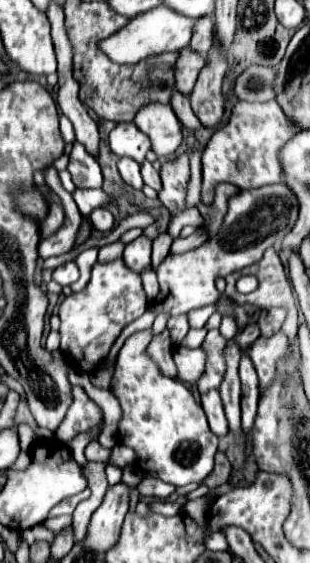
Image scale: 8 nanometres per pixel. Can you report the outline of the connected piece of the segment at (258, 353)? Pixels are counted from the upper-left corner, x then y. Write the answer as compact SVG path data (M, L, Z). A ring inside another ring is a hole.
M276 333L272 337L260 337L247 350L241 349L242 355L250 357L256 367L256 373L260 377L260 389L272 383L272 375L276 373L276 361L286 353L286 347L288 347L288 339Z

